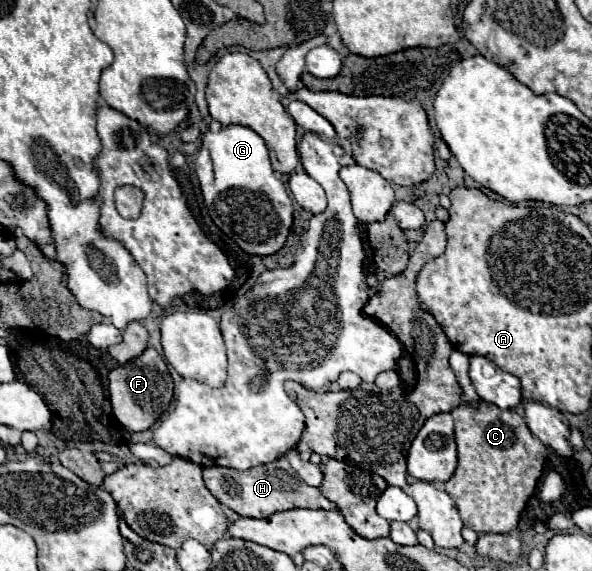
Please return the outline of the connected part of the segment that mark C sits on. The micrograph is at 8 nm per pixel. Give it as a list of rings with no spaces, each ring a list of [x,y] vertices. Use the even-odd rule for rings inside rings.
[[[481,402],[477,408],[469,408],[469,404],[461,404],[451,410],[457,428],[457,452],[459,464],[451,480],[445,482],[445,492],[455,500],[461,520],[467,528],[473,528],[477,534],[487,532],[513,532],[519,522],[519,514],[525,508],[525,502],[533,494],[537,480],[541,478],[547,448],[537,440],[525,420],[515,410],[501,410],[495,404]]]

